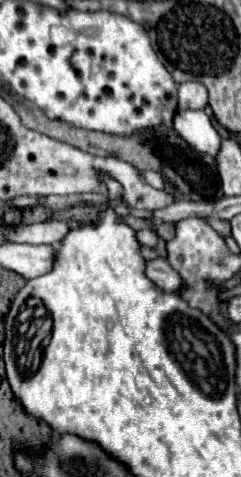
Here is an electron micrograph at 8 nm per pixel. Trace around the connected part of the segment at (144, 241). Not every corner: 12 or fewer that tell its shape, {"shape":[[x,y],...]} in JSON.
{"shape":[[150,229],[136,231],[142,247],[156,247],[158,235]]}

